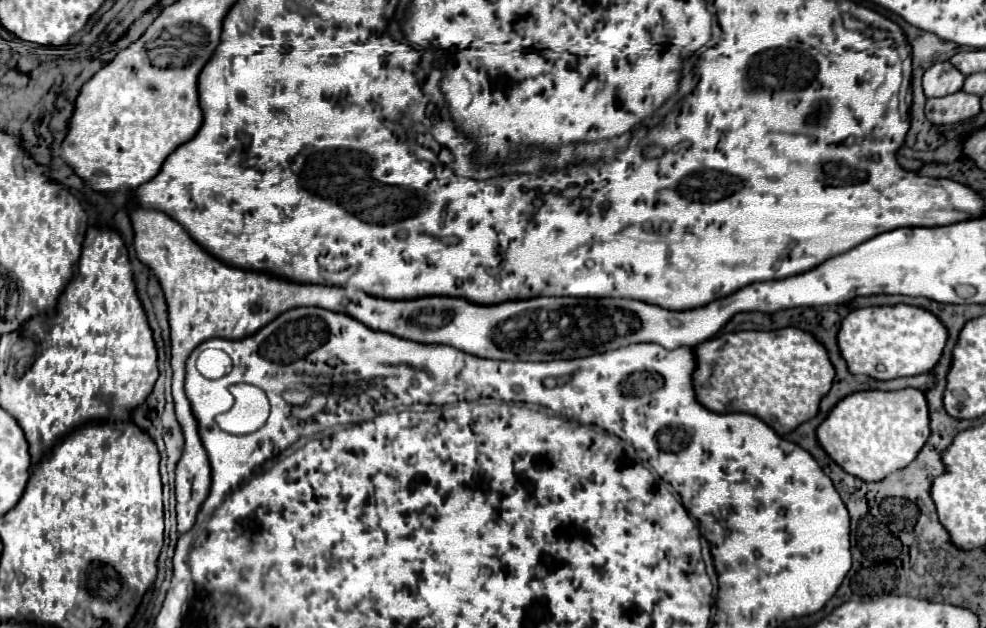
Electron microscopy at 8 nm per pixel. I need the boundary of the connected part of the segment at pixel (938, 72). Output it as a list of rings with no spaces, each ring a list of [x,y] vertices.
[[[935,62],[925,74],[923,74],[923,90],[927,98],[935,96],[947,96],[961,90],[965,76],[955,70],[949,62]]]

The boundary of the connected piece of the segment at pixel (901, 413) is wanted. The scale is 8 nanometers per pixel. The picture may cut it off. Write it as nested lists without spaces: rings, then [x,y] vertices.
[[[905,388],[895,392],[863,390],[849,394],[817,428],[823,450],[851,476],[863,482],[879,482],[891,472],[909,466],[929,438],[927,402],[921,390]]]

